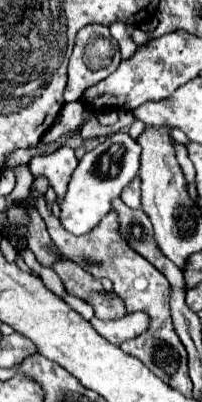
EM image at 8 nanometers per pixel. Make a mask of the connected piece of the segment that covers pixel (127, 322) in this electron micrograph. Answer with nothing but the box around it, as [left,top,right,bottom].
[91,311,151,347]

